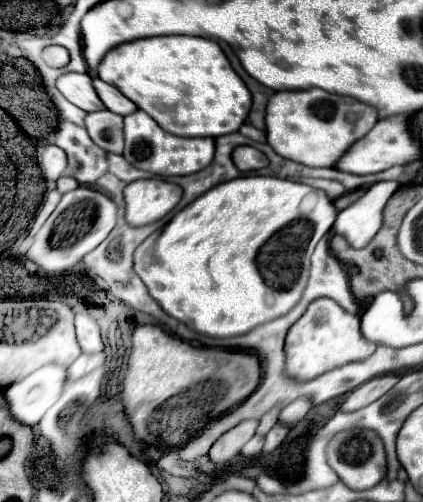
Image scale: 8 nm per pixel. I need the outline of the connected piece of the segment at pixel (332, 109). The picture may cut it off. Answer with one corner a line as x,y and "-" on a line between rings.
321,88
275,92
267,104
267,142
273,150
305,166
335,166
345,150
363,138
375,124
377,112
349,96
329,94

